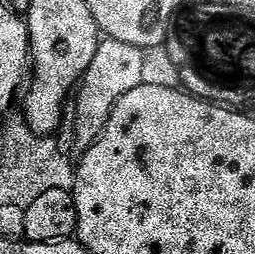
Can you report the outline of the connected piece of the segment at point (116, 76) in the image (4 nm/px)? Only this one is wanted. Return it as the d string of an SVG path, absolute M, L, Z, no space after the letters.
M111 38L100 40L99 47L93 61L89 65L82 80L78 82L73 105L73 141L70 152L82 155L101 136L108 125L109 115L121 95L143 84L143 63L145 51L132 47L127 43L120 43Z

